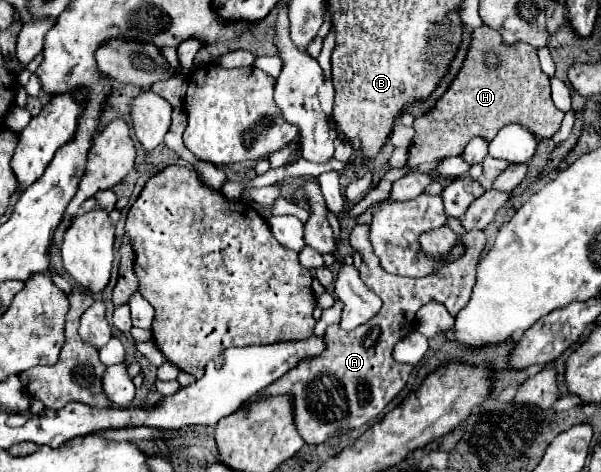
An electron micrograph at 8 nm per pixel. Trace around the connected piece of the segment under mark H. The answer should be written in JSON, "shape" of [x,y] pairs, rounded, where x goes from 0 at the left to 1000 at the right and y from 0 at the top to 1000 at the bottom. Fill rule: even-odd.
{"shape":[[[804,55],[787,68],[787,89],[777,114],[777,127],[770,131],[767,153],[747,182],[747,191],[737,199],[737,208],[724,220],[724,229],[697,250],[691,250],[691,292],[681,309],[681,339],[671,356],[651,356],[641,364],[634,386],[617,398],[604,424],[597,424],[591,436],[584,436],[574,458],[594,462],[607,445],[614,445],[627,428],[641,428],[651,415],[651,394],[657,381],[671,377],[684,360],[691,360],[704,343],[720,343],[747,331],[770,326],[770,314],[787,288],[804,288],[810,301],[824,292],[830,271],[837,263],[870,263],[890,288],[897,292],[917,292],[937,254],[937,237],[923,229],[917,212],[917,186],[913,165],[903,157],[894,106],[880,93],[850,93],[844,97],[825,64]],[[814,106],[824,106],[830,114],[830,136],[824,144],[810,144],[807,114]]]}

